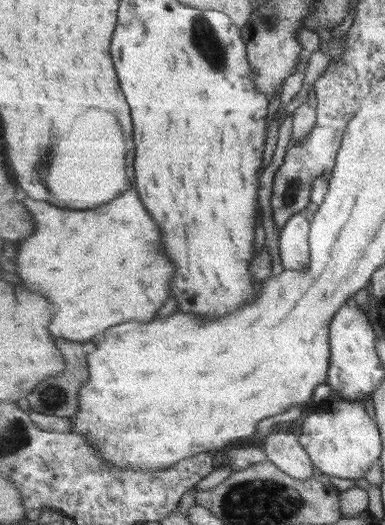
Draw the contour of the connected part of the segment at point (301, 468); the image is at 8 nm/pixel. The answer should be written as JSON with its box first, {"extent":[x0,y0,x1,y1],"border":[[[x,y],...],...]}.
{"extent":[262,424,314,480],"border":[[[277,424],[273,433],[266,436],[262,445],[264,452],[272,463],[292,478],[309,480],[314,472],[313,460],[300,443],[300,436],[290,434],[281,425]]]}

